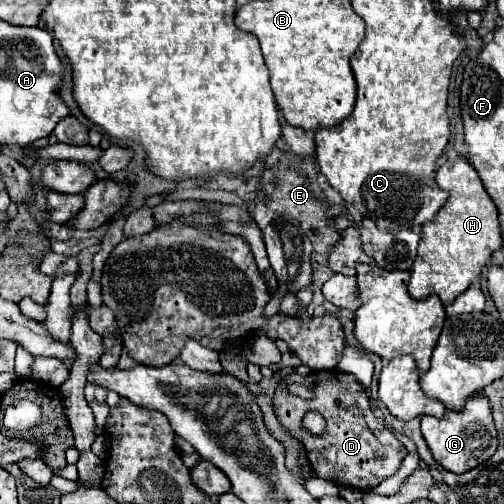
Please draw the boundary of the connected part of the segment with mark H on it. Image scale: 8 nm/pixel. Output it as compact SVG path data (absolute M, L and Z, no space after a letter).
M460 156L456 162L444 162L436 170L436 184L450 196L436 218L422 226L408 294L416 300L436 294L442 304L452 304L482 274L482 268L490 260L492 252L502 246L502 234L498 210L466 158Z

